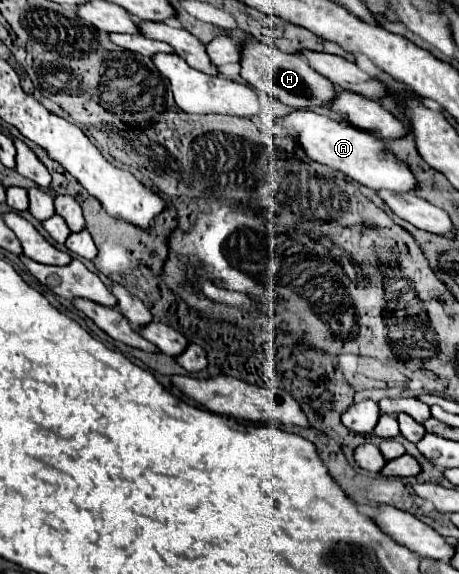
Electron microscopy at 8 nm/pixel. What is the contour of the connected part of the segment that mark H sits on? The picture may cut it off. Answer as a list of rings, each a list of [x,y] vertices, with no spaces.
[[[224,30],[224,34],[228,38],[234,38],[240,42],[240,46],[242,46],[240,76],[252,88],[256,88],[264,94],[270,94],[270,96],[278,98],[280,102],[284,102],[296,110],[312,108],[312,106],[324,106],[330,102],[330,98],[334,98],[334,84],[330,80],[326,80],[324,76],[320,76],[318,72],[314,72],[302,56],[286,54],[286,52],[280,52],[276,46],[262,44],[250,32],[242,32],[242,36],[238,36],[236,30]]]

